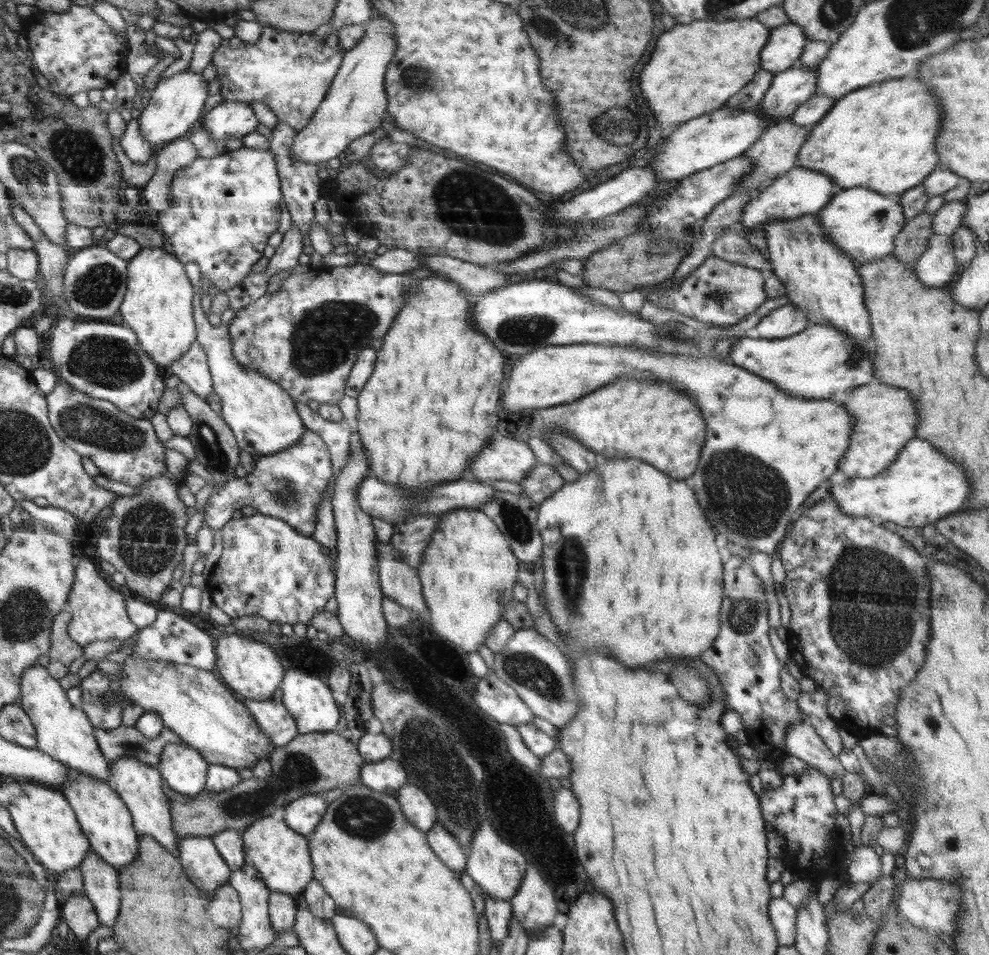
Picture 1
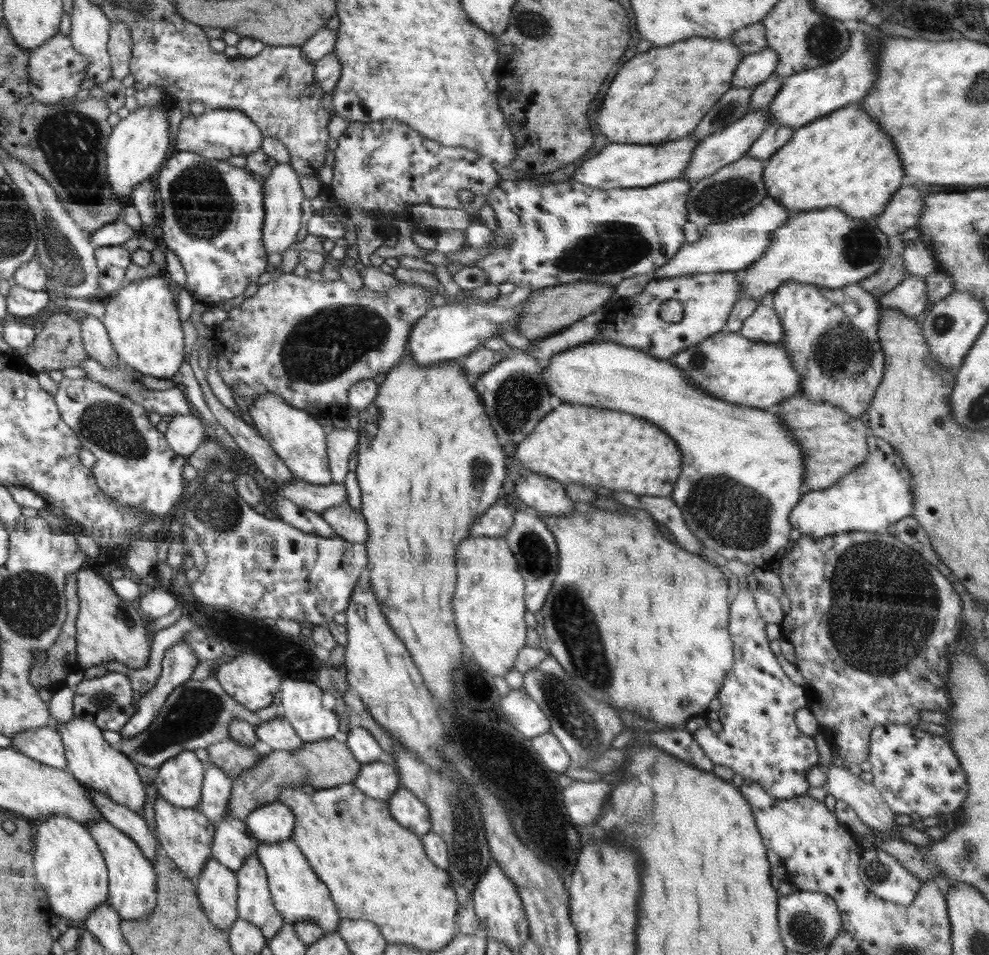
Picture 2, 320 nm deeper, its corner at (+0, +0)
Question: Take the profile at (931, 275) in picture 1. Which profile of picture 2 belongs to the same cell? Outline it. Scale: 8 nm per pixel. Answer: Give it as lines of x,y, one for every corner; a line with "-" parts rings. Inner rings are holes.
907,275
903,282
878,301
883,308
897,308
910,318
921,318
928,303
925,278

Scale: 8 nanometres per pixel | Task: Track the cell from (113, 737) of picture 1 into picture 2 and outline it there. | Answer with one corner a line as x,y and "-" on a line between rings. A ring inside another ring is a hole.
214,678
189,679
174,688
160,712
142,732
135,737
122,736
120,750
143,767
159,768
182,751
194,751
197,748
207,750
211,744
224,740
229,736
228,725
232,719
239,718
250,724
260,725
279,716
281,709
276,704
270,704
260,711
248,711
244,705
228,697

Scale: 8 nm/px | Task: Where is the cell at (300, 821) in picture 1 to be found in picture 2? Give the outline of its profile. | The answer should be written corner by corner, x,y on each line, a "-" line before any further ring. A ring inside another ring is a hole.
279,800
258,807
244,821
259,842
283,842
290,839
295,830
291,808

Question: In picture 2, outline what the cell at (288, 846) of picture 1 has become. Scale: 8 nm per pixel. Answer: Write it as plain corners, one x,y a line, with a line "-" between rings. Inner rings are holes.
291,838
283,842
260,842
257,855
267,872
271,884
271,895
276,908
283,916
283,921
290,923
312,922
327,933
338,932
340,920
335,901
331,899
330,889
319,879
314,869
308,864
302,849

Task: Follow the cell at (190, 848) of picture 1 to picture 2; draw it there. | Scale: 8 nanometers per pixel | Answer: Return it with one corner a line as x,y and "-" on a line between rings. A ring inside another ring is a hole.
213,857
197,879
199,897
208,921
216,928
229,930
238,920
238,873

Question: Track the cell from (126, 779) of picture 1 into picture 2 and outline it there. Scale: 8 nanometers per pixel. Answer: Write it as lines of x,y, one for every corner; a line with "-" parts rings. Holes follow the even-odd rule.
158,794
154,802
154,812
158,845
186,876
198,879
205,864
212,858
211,847
214,846
216,826
198,808
178,808

